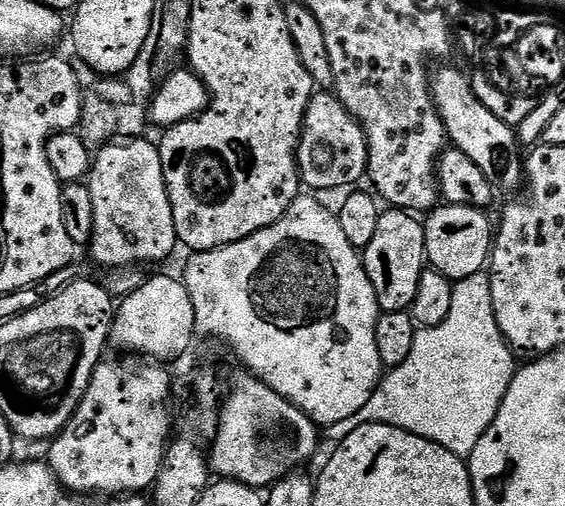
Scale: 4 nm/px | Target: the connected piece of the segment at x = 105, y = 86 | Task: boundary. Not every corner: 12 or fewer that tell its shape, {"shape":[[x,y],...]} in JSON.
{"shape":[[132,64],[102,79],[73,65],[86,91],[80,126],[89,145],[139,139],[156,74]]}

